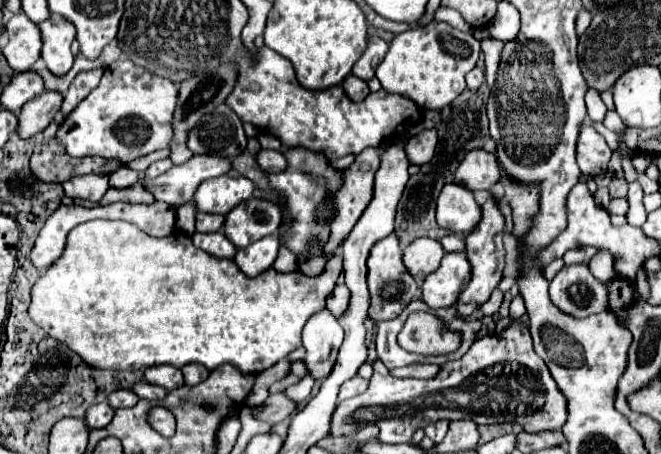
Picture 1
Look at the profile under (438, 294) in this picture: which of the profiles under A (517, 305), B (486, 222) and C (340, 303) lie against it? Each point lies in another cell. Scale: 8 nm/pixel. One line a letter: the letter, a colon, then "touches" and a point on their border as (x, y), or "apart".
A: apart
B: touches (469, 279)
C: apart

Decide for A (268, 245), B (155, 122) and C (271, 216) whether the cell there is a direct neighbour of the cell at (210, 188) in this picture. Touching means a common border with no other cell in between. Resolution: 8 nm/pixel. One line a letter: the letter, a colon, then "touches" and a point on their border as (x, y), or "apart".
A: apart
B: apart
C: touches (237, 205)

